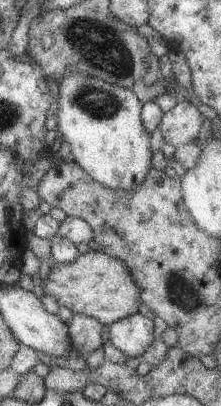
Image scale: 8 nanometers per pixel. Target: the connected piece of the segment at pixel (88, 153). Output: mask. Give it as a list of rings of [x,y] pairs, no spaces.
[[[66,73],[56,82],[55,129],[69,144],[72,160],[92,180],[111,189],[136,190],[151,167],[150,137],[141,123],[141,102],[128,89],[84,73]]]

